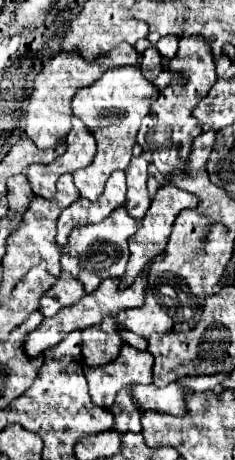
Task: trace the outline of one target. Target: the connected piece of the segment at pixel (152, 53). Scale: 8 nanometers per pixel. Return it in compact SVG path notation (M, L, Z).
M148 48L144 54L142 54L142 74L148 78L148 80L154 80L160 72L162 72L162 56L156 48Z

